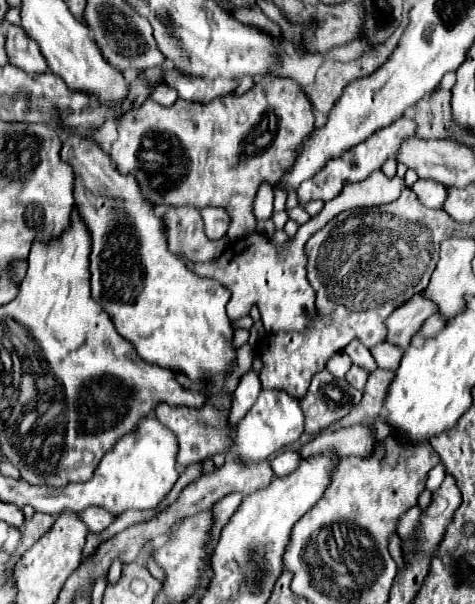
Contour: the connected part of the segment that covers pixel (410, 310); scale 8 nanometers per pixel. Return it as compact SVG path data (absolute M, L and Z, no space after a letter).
M423 295L411 297L403 307L395 309L387 319L387 343L397 345L399 349L407 349L411 337L421 329L423 321L435 313L435 303L427 301Z

